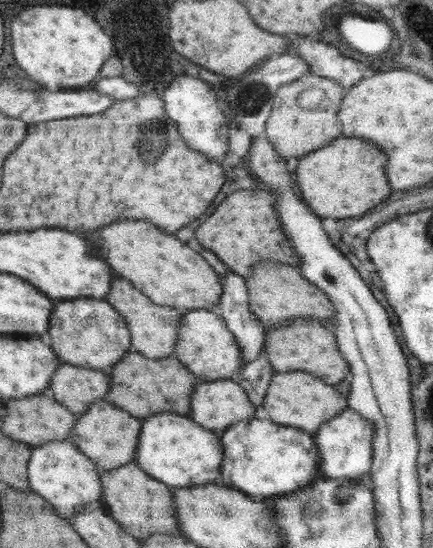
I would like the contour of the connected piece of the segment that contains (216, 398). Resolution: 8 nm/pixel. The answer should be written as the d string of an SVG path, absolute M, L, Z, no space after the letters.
M231 379L199 382L191 394L190 417L205 430L215 433L224 432L241 420L250 420L261 414L261 409L255 407L248 398L246 391Z

